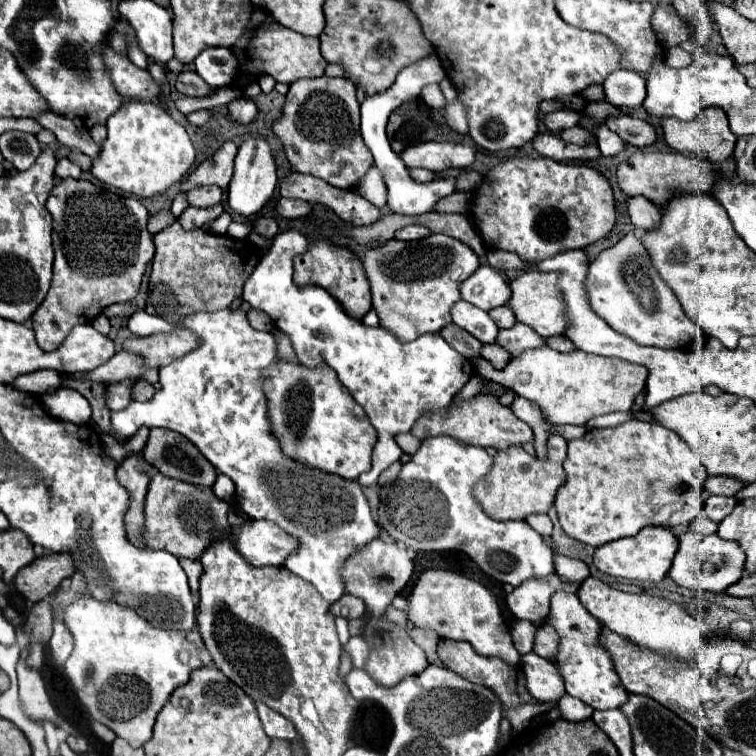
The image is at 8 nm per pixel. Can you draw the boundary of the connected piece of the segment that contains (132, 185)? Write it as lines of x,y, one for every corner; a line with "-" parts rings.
124,101
106,121
106,127
108,137
90,167
90,173
104,185
138,197
154,197
178,183
194,165
196,151
186,129
154,103

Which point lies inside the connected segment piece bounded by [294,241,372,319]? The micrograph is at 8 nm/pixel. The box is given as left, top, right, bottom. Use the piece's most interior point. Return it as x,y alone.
336,269

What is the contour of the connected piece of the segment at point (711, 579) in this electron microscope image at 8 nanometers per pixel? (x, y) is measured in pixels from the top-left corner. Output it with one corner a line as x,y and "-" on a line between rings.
686,531
678,537
678,551
670,567
670,577
674,583
694,591
714,591
720,593
728,589
732,583
742,579
746,555
736,541
728,541
714,535
698,535
694,531

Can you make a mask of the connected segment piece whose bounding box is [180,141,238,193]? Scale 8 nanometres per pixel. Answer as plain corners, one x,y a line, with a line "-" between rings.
226,141
210,159
202,161
194,171
190,171
190,175
180,185
182,191
186,193
202,185
218,185
226,189
232,179
232,171
234,171
232,161
236,151
238,147
232,141

